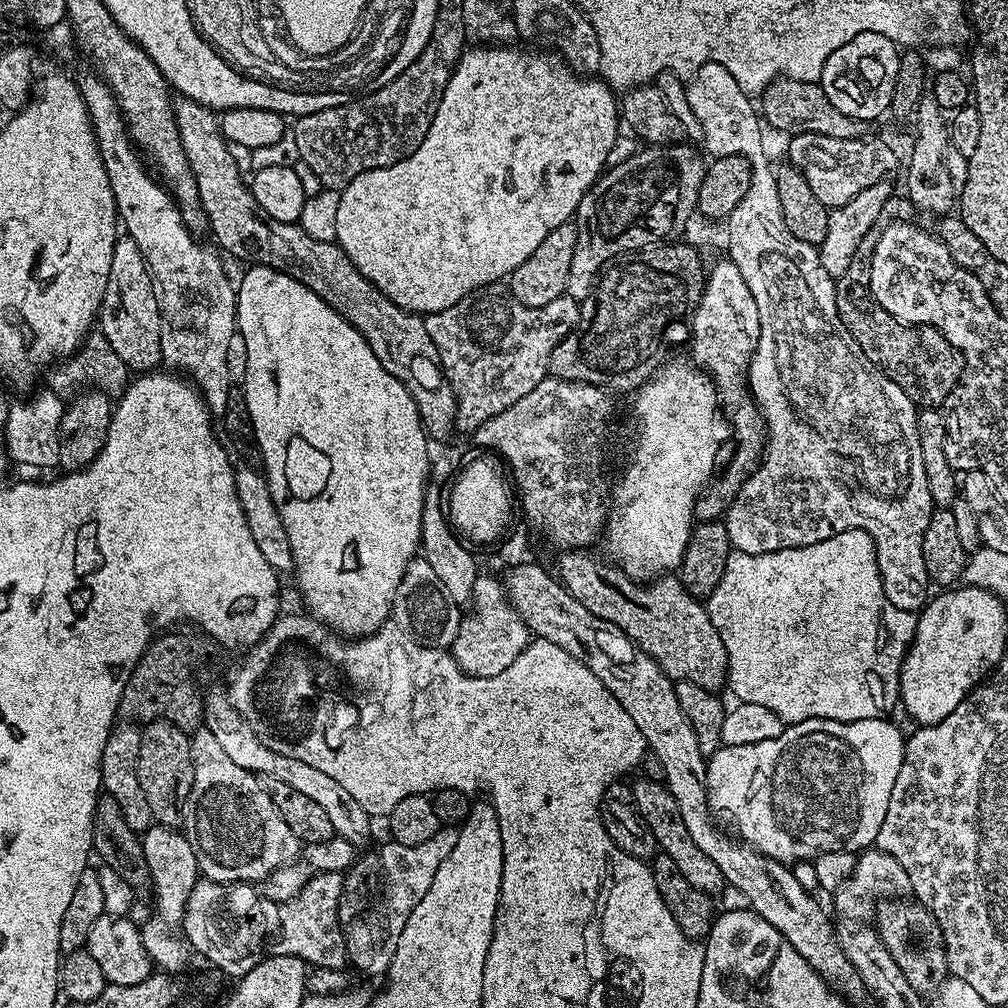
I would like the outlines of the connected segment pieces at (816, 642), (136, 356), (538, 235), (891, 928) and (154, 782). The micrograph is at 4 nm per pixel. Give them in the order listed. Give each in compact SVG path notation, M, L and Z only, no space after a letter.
M848 528L844 532L836 532L822 542L814 542L810 546L798 546L778 550L770 554L746 554L732 551L728 555L726 570L714 586L714 590L706 597L708 617L722 638L722 646L726 648L728 659L727 691L736 695L735 699L742 704L766 706L766 710L774 710L781 720L795 722L797 720L865 720L866 718L884 718L892 707L900 704L900 664L908 650L908 643L916 633L917 613L898 610L886 598L884 587L880 581L880 571L876 561L876 547L868 532L861 528Z
M121 235L116 241L114 258L110 262L110 282L102 298L98 331L106 338L106 342L110 342L110 346L114 346L118 358L126 362L128 369L143 374L153 371L161 363L160 339L163 330L160 298L152 273L140 253L140 247L128 235Z
M472 46L462 52L440 99L428 137L409 156L385 168L358 174L358 178L350 181L340 192L335 243L347 254L350 262L358 266L360 273L398 307L417 314L446 310L446 306L454 306L454 302L466 298L471 292L511 276L514 269L522 266L522 262L538 250L550 230L558 230L558 226L569 223L575 217L582 198L605 171L609 163L608 155L616 144L616 131L622 128L617 93L603 79L585 78L573 72L559 52L536 51L540 52L527 52L524 48L516 49L516 46Z
M885 898L879 901L874 912L875 916L874 927L880 934L880 943L886 945L894 958L894 962L898 962L902 974L906 974L906 982L910 982L910 986L918 993L934 993L936 988L949 977L950 973L946 962L942 932L936 919L932 917L932 911L912 898Z
M153 720L140 733L140 757L136 763L146 802L150 802L153 821L176 826L181 823L184 803L194 782L192 741L189 733L178 730L169 720Z

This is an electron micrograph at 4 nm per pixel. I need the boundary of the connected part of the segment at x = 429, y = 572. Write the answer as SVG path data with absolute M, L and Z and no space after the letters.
M413 558L406 566L406 574L402 574L402 582L398 582L398 590L392 599L391 619L424 647L448 650L460 629L462 608L454 602L454 598L450 598L446 586L442 586L441 580L435 576L430 562Z

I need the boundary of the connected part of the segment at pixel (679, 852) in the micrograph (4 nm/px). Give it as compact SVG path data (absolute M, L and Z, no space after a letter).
M637 778L630 788L630 799L636 805L636 813L644 819L644 825L654 834L656 847L661 852L670 854L671 860L678 866L678 870L689 880L694 887L709 894L717 894L726 888L726 881L722 870L694 846L690 834L686 834L686 826L682 822L682 813L678 811L678 802L674 802L674 794L670 794L668 785L659 784L653 780Z

